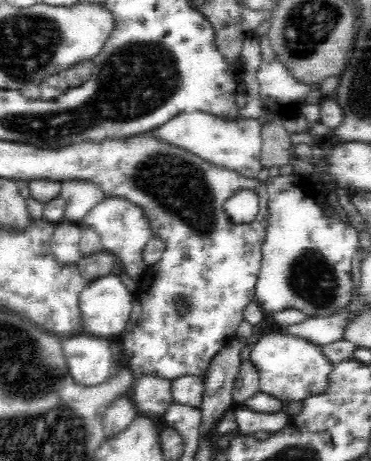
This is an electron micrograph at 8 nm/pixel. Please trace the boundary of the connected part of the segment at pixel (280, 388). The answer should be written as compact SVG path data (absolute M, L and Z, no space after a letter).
M279 329L257 337L250 345L250 362L259 372L261 392L276 397L280 401L303 401L309 396L322 394L331 387L335 364L331 364L321 352L321 347L313 342Z

